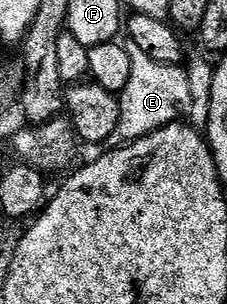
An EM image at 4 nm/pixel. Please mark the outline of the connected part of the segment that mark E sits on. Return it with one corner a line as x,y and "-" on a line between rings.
127,41
124,46
131,58
131,76
127,87
118,96
120,123
115,134
106,142
109,149
129,145
131,141
138,141
147,134
162,129
163,126
184,120
191,107
191,85
184,66
156,63
135,43

